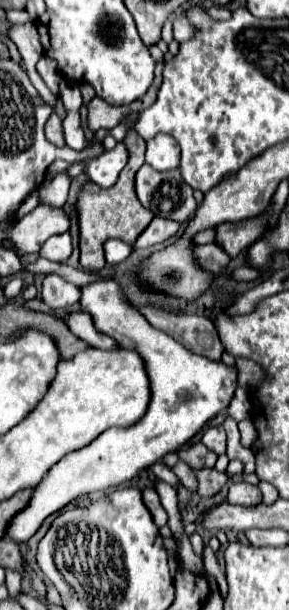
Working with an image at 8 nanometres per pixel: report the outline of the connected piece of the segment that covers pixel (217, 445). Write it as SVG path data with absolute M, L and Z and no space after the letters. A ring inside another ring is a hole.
M209 427L203 437L201 437L201 443L211 449L213 453L217 455L223 455L225 453L225 429L223 427Z

